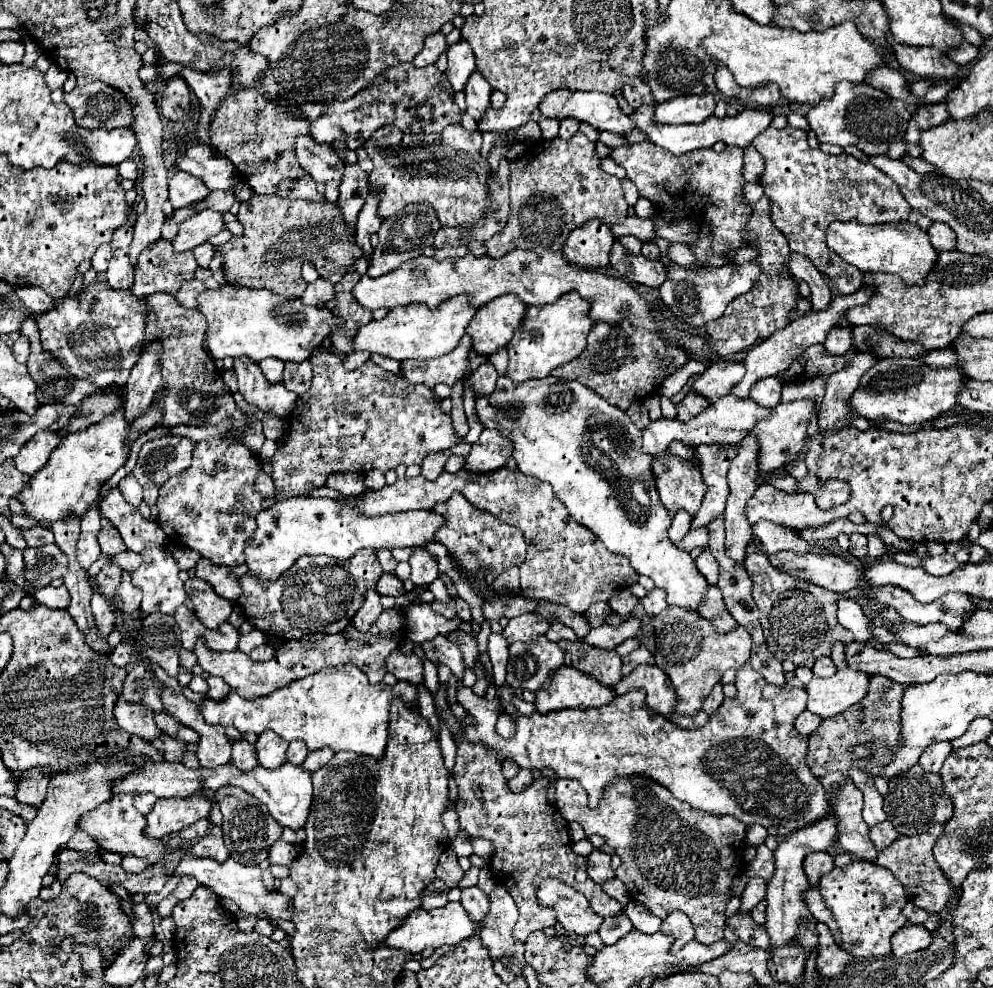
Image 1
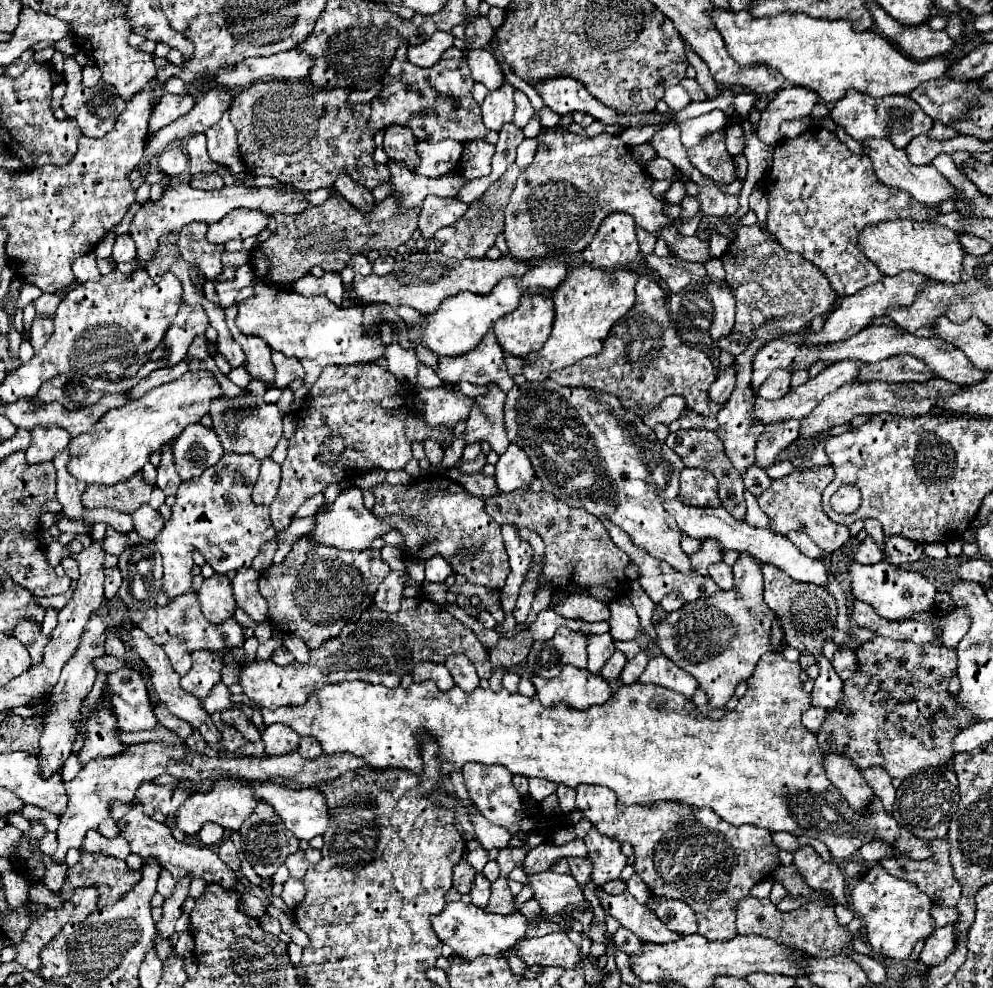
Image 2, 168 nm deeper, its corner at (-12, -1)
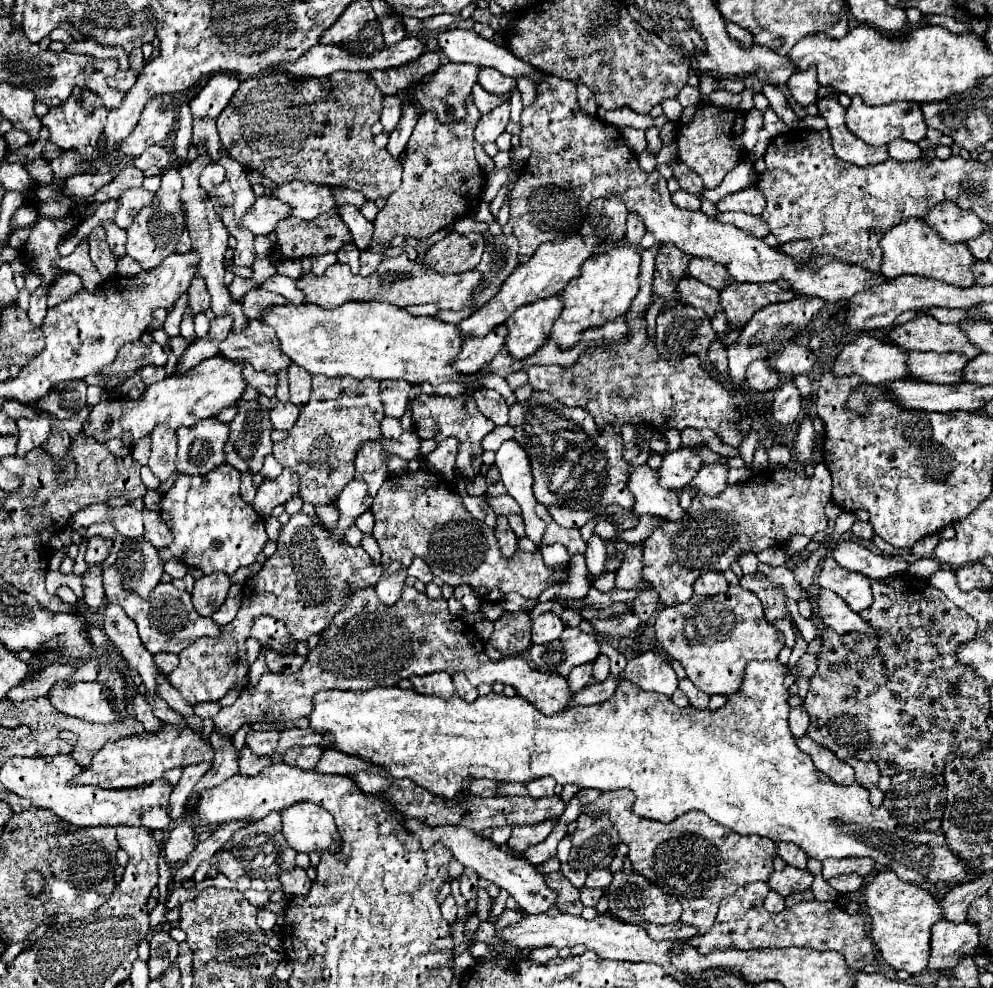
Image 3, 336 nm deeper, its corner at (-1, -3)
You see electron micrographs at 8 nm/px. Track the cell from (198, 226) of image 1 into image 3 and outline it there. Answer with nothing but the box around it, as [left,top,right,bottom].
[240,196,290,234]

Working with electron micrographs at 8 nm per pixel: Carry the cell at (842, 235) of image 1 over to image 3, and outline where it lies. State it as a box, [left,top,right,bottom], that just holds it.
[880,218,974,288]

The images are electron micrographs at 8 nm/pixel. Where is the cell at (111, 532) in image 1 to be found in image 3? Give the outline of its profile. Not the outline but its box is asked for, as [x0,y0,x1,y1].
[86,536,112,564]

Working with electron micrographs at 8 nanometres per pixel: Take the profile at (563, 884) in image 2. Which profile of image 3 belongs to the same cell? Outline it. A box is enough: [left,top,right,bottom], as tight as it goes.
[406,818,558,914]

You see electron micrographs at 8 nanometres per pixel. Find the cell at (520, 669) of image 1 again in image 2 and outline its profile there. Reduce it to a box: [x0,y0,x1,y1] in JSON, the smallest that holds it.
[527,628,589,678]

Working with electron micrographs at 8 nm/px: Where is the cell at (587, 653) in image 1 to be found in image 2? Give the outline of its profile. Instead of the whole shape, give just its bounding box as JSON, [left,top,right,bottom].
[601,650,627,682]

